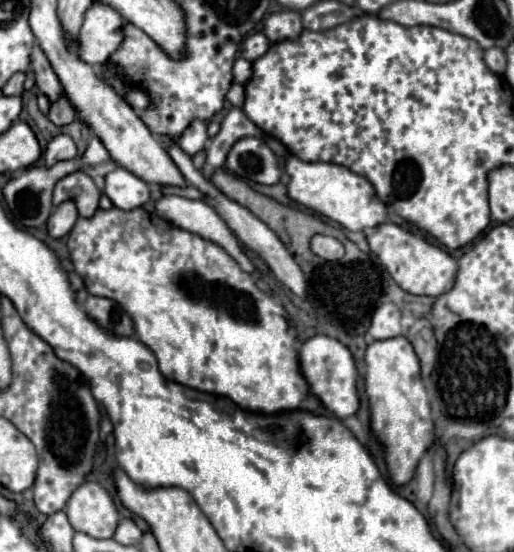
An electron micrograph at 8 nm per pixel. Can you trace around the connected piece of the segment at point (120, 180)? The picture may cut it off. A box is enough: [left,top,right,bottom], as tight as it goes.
[104,167,150,211]

